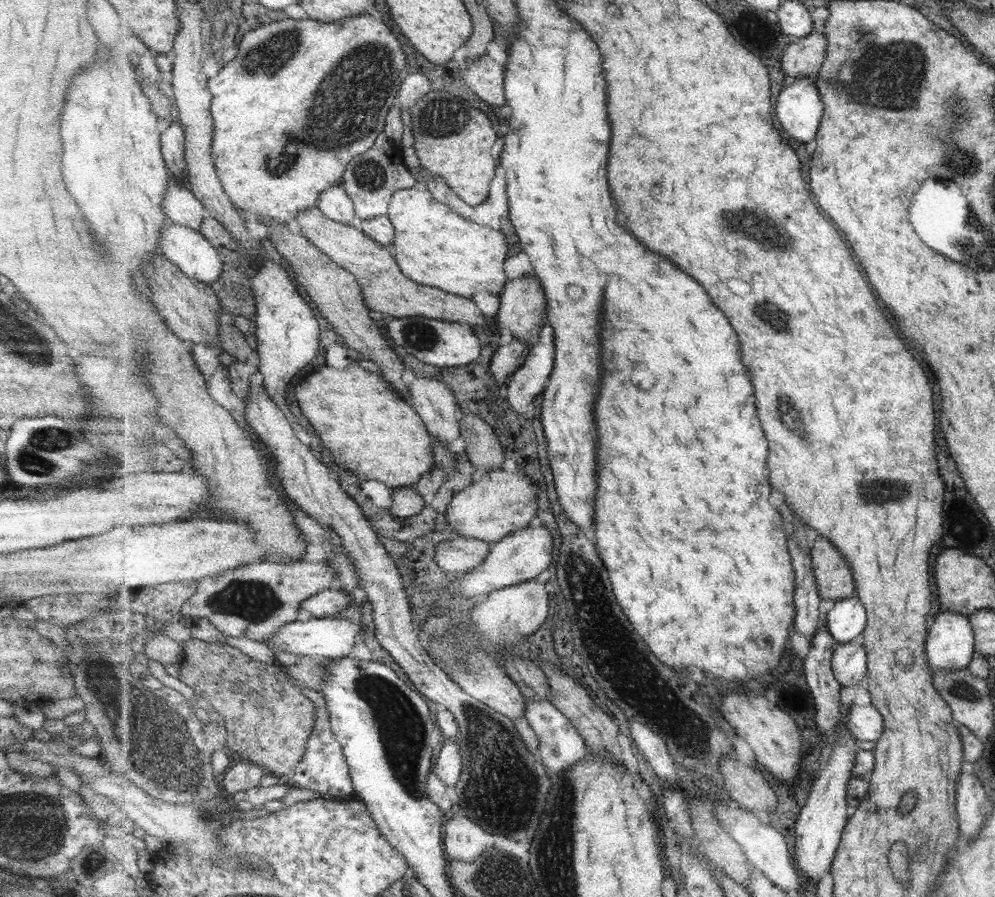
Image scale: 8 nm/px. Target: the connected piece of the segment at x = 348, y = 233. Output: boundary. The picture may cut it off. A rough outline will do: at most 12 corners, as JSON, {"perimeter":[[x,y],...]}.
{"perimeter":[[318,206],[300,231],[384,316],[487,327],[471,298],[410,280],[391,247]]}

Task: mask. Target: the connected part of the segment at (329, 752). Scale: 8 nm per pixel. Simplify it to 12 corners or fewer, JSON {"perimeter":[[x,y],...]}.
{"perimeter":[[301,684],[316,704],[307,754],[289,776],[325,796],[353,797],[344,746],[332,731],[326,698]]}

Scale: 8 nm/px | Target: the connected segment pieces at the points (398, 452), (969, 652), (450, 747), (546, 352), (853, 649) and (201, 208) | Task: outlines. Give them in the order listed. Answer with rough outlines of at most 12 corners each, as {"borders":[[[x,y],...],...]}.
{"borders":[[[323,366],[297,386],[337,464],[427,504],[425,421],[383,376]],[[939,610],[926,651],[933,672],[967,669],[976,633],[967,615]],[[446,739],[432,772],[449,787],[459,784],[459,742]],[[554,329],[541,330],[522,367],[504,387],[525,418],[556,367]],[[864,636],[840,644],[832,658],[837,680],[852,688],[868,673]],[[171,183],[168,220],[197,231],[208,210],[189,187]]]}

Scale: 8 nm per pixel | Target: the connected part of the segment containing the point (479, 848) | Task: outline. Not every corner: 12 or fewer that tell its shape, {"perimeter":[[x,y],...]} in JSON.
{"perimeter":[[460,811],[443,835],[449,860],[471,862],[493,834]]}

